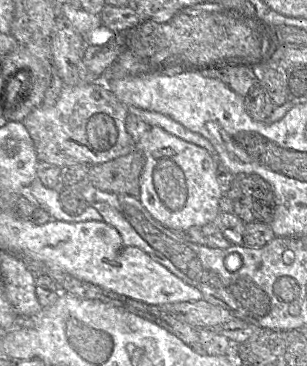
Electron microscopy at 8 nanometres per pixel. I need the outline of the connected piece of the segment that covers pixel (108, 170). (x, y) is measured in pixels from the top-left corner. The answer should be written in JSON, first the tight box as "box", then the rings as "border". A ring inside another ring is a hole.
{"box":[86,148,145,198],"border":[[[136,148],[127,155],[90,166],[86,182],[102,191],[127,194],[138,198],[144,164],[145,157]]]}

